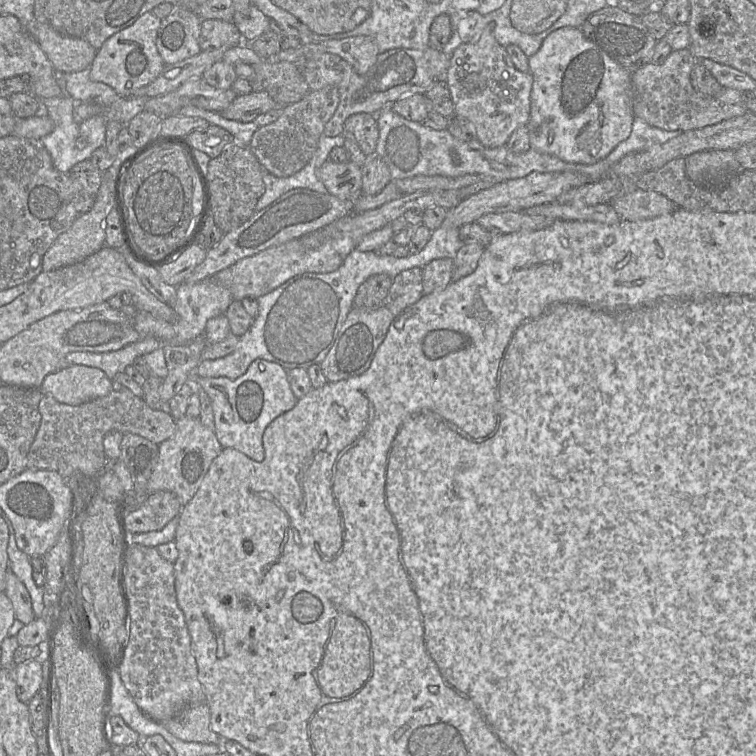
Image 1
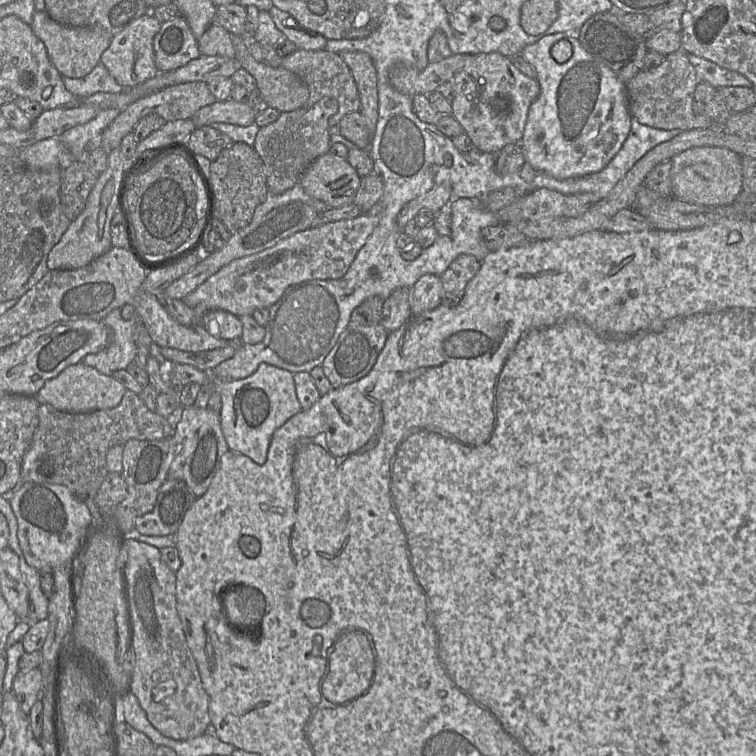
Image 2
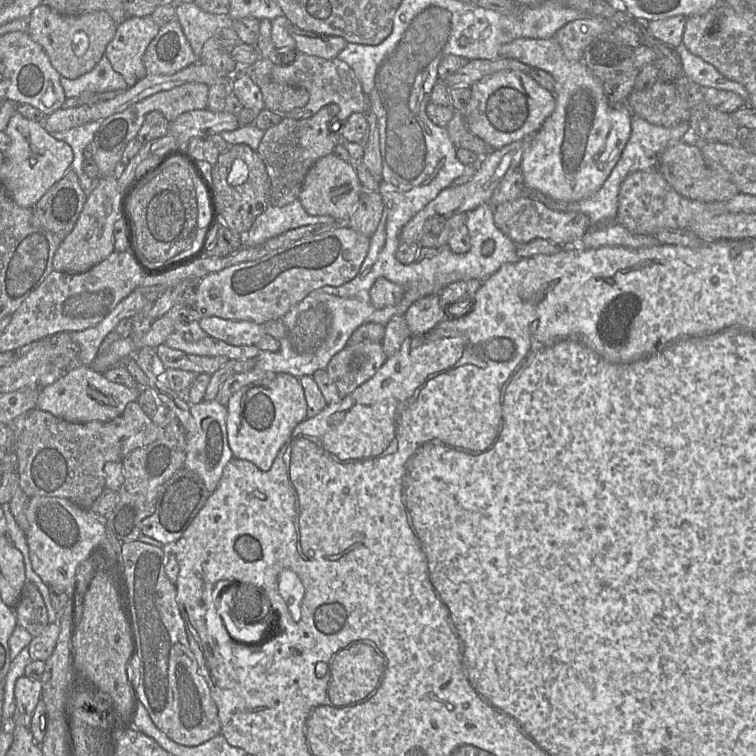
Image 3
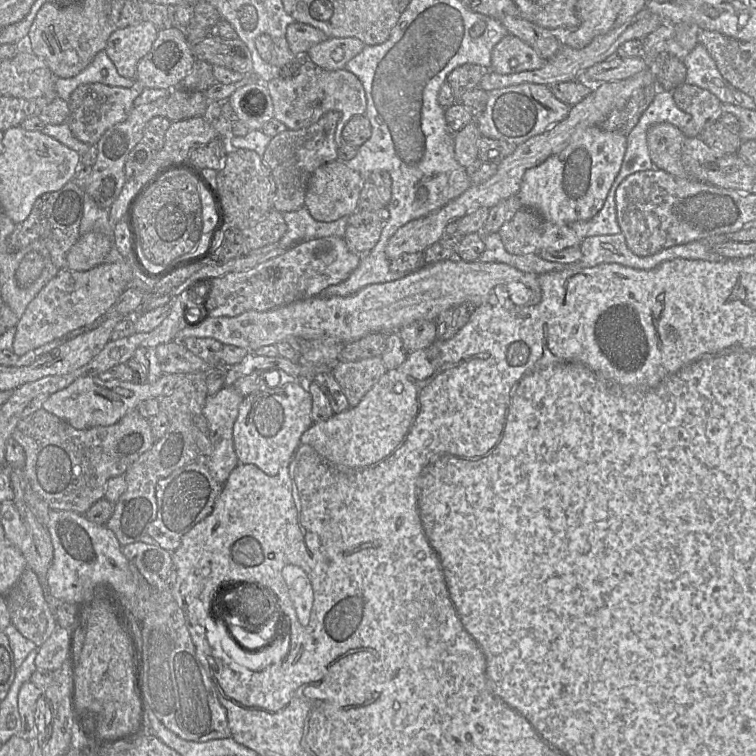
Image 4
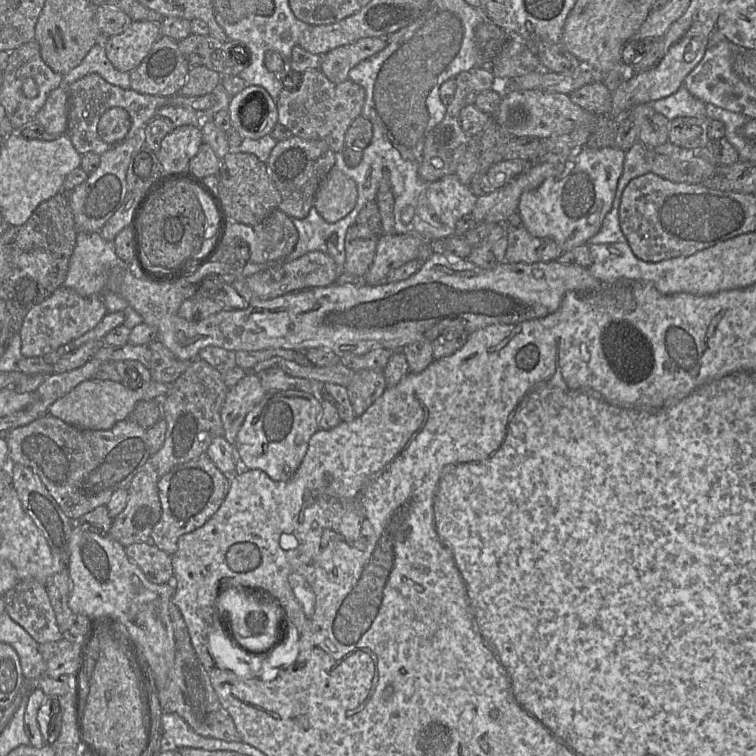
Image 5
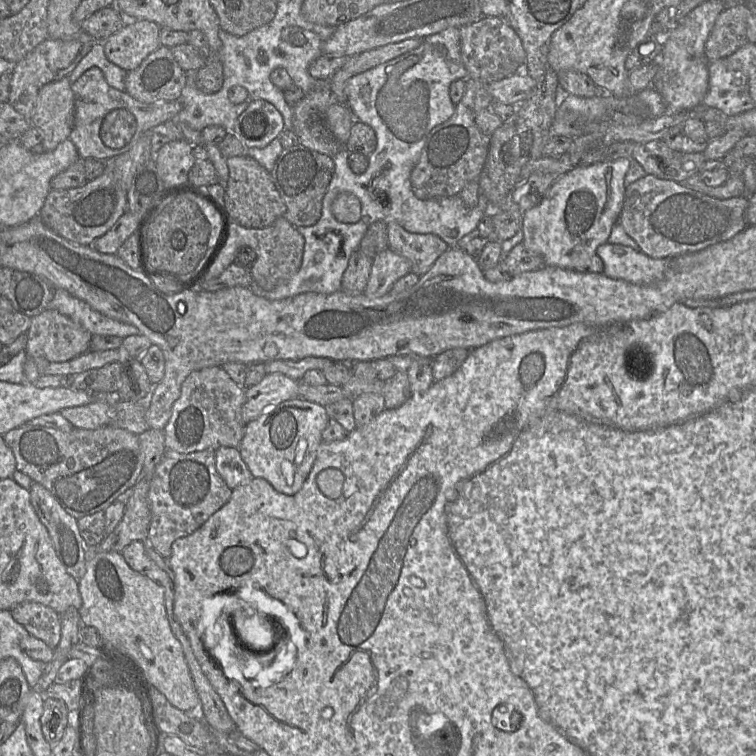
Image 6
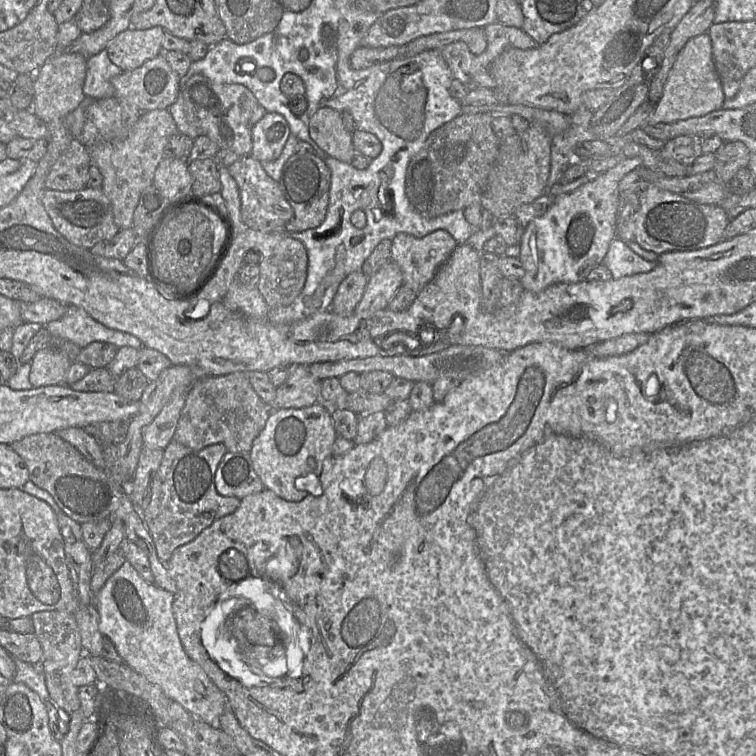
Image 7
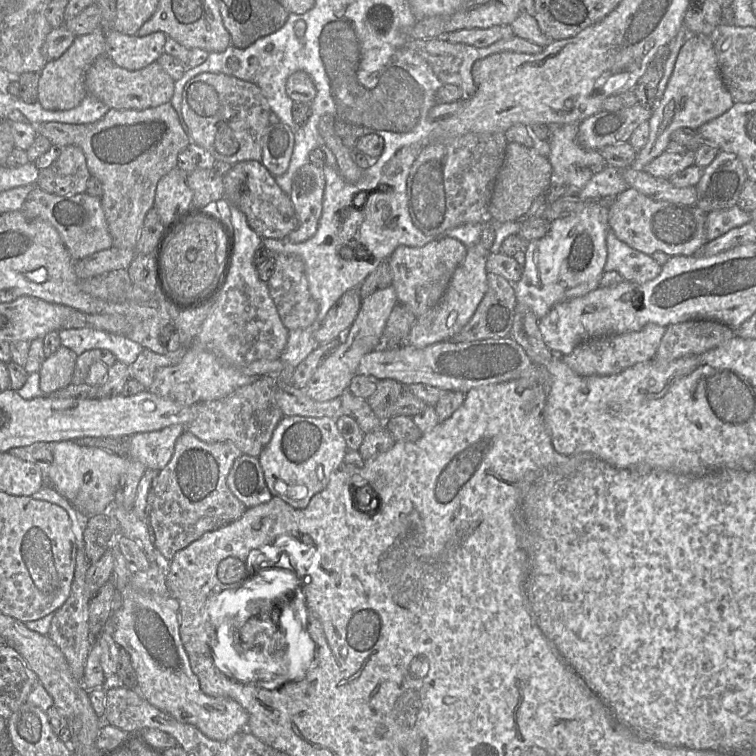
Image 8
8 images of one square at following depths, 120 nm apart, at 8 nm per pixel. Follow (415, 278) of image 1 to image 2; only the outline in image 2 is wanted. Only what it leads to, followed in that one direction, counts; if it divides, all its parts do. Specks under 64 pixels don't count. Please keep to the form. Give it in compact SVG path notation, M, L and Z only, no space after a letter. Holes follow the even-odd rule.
M401 287L394 290L385 300L382 309L381 324L391 333L401 327L411 316L412 288Z

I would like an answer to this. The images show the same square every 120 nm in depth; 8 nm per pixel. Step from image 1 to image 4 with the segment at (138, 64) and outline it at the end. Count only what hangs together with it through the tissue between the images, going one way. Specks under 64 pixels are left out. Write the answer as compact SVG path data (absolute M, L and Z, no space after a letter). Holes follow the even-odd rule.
M145 20L137 25L113 30L105 50L119 75L135 80L137 65L151 50L158 32L153 23Z

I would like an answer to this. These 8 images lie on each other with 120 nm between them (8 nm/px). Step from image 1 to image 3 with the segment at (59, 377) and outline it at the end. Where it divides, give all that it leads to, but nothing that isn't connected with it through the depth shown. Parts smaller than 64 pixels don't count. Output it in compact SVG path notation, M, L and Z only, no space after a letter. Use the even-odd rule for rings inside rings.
M79 365L40 391L37 408L72 423L108 422L120 416L129 402L137 401L141 389L109 381L104 373L98 373L90 366Z

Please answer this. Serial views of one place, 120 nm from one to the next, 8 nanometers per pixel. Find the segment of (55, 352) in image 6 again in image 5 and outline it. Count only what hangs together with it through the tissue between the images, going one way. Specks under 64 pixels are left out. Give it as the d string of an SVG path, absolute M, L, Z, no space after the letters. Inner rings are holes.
M60 286L25 315L19 331L21 354L32 358L56 351L93 329L107 313L102 294L83 297L71 288Z

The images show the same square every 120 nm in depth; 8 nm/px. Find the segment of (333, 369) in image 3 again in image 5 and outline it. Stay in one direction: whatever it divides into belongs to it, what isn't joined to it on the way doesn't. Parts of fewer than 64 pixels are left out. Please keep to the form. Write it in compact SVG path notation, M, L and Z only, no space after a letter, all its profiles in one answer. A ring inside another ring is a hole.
M362 370L355 371L346 389L355 415L359 417L384 393L387 385L383 372Z

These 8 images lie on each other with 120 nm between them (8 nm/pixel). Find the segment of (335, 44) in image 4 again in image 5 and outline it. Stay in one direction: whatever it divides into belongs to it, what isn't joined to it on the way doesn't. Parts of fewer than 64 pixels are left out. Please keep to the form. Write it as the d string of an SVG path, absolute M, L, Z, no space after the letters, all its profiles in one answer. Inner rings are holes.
M368 37L337 47L322 55L320 70L331 82L344 82L354 66L382 51L386 45L385 37Z

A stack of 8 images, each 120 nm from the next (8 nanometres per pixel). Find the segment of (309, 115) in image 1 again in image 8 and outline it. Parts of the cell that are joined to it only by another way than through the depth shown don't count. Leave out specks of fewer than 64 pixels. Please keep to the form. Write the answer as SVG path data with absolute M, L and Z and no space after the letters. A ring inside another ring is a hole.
M311 162L297 172L289 198L298 218L298 227L288 236L292 243L302 243L317 232L322 216L325 177L323 168Z

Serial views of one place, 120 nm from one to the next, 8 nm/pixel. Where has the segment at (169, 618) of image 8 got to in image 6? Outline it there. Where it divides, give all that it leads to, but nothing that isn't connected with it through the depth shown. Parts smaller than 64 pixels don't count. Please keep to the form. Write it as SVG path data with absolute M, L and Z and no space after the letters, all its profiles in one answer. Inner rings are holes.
M96 548L87 551L86 572L79 580L82 606L78 612L82 625L97 629L104 648L113 648L121 653L145 678L148 684L157 688L176 708L185 712L198 712L201 700L195 688L182 645L173 634L165 606L165 590L157 582L133 570L122 553L100 552Z

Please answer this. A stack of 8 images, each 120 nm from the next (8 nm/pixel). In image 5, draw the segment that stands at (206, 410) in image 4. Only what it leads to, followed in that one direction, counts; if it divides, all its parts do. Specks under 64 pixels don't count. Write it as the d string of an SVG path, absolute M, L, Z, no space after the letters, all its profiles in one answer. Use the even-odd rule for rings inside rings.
M248 373L228 390L221 409L224 438L235 445L237 434L247 414L262 401L267 391L256 373Z

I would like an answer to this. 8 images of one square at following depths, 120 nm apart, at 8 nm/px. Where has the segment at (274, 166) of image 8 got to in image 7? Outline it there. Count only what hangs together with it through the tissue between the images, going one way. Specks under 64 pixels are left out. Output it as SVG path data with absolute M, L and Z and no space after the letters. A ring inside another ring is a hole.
M267 112L252 125L251 155L260 162L271 162L279 158L291 134L286 119L274 112Z

